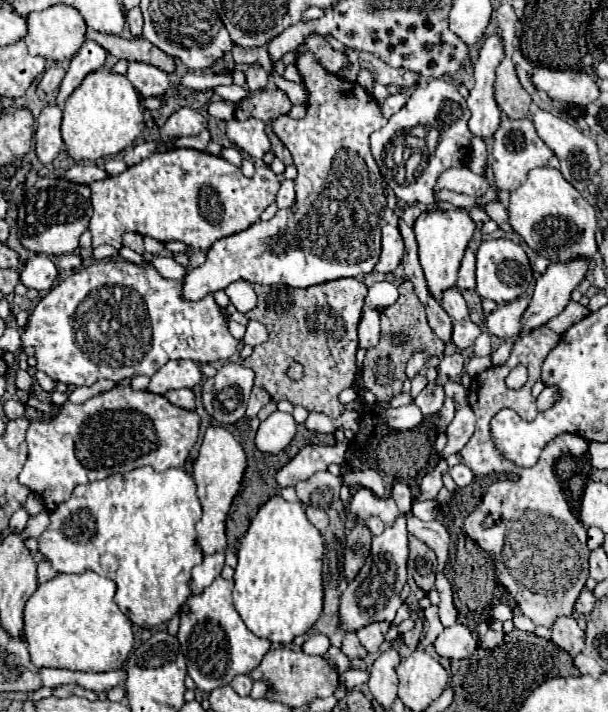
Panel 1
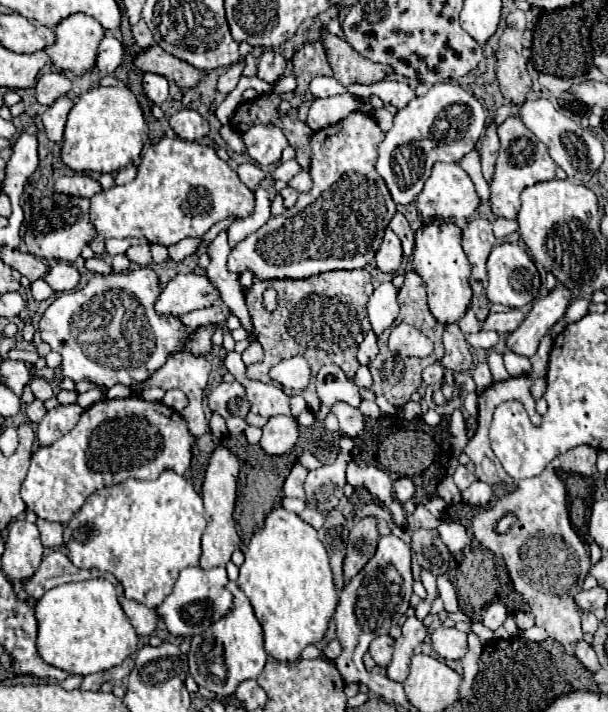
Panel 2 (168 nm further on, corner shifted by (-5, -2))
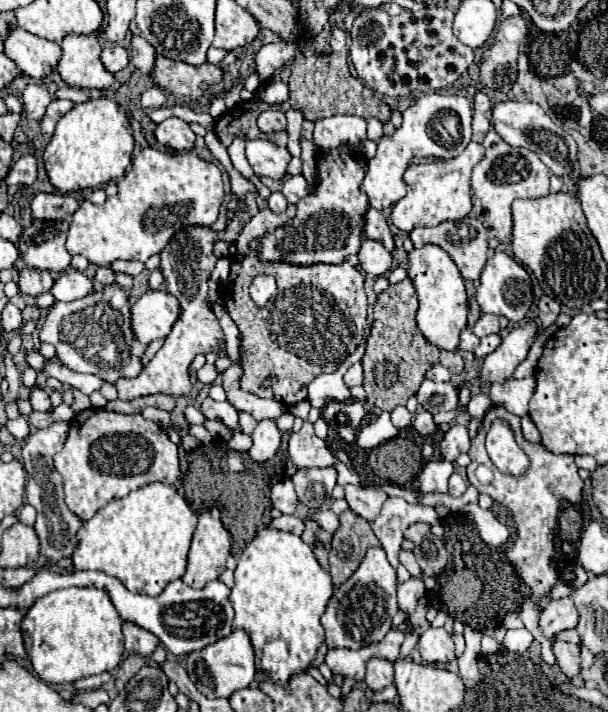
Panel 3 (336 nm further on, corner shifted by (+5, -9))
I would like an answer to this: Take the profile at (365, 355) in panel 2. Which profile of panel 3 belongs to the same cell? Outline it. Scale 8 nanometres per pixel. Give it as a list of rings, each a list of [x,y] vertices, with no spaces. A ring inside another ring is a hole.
[[[357,361],[357,363],[353,363],[349,369],[347,369],[347,373],[345,373],[345,383],[349,385],[349,387],[353,387],[353,385],[361,385],[363,383],[363,365]]]

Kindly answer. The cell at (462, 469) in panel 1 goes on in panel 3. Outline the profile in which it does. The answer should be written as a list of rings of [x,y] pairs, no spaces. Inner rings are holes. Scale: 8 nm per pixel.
[[[453,473],[449,477],[449,495],[451,497],[461,497],[465,493],[465,489],[467,489],[467,481],[459,473]]]

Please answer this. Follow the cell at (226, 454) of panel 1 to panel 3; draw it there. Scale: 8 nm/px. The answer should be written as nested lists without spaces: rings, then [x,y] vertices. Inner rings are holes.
[[[211,507],[199,515],[197,531],[191,541],[189,565],[183,581],[191,587],[201,587],[207,581],[219,579],[225,561],[231,555],[231,535],[221,525],[221,513]]]

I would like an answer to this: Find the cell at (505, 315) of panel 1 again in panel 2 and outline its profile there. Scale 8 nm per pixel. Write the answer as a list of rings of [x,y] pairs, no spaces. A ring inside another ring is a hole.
[[[511,310],[511,312],[501,312],[501,314],[489,314],[487,320],[483,322],[483,330],[495,330],[499,334],[509,334],[513,332],[523,320],[521,310]]]

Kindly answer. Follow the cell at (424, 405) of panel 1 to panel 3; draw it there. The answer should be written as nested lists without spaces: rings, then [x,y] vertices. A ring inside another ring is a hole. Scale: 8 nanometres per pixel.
[[[423,381],[421,389],[417,393],[419,405],[429,411],[431,415],[441,411],[451,411],[457,407],[457,387],[451,383],[435,383],[435,381]]]

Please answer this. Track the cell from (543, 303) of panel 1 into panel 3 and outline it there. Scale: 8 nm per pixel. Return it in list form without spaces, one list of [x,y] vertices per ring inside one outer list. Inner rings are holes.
[[[527,321],[527,325],[511,329],[511,333],[507,333],[501,339],[501,345],[483,359],[481,381],[489,385],[489,381],[511,379],[515,367],[527,357],[529,347],[535,341],[537,329],[539,329],[537,321]]]

